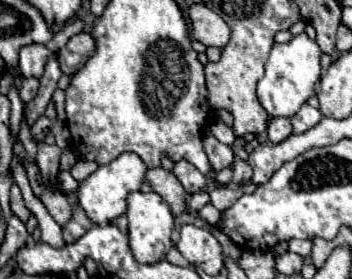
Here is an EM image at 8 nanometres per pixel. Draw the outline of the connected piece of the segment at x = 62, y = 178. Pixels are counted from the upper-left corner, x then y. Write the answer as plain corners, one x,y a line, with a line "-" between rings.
62,170
62,172
58,172
58,188
60,188
62,192
66,192
66,194
72,194
76,186
78,186
78,182
72,178
72,174
70,174
68,170

